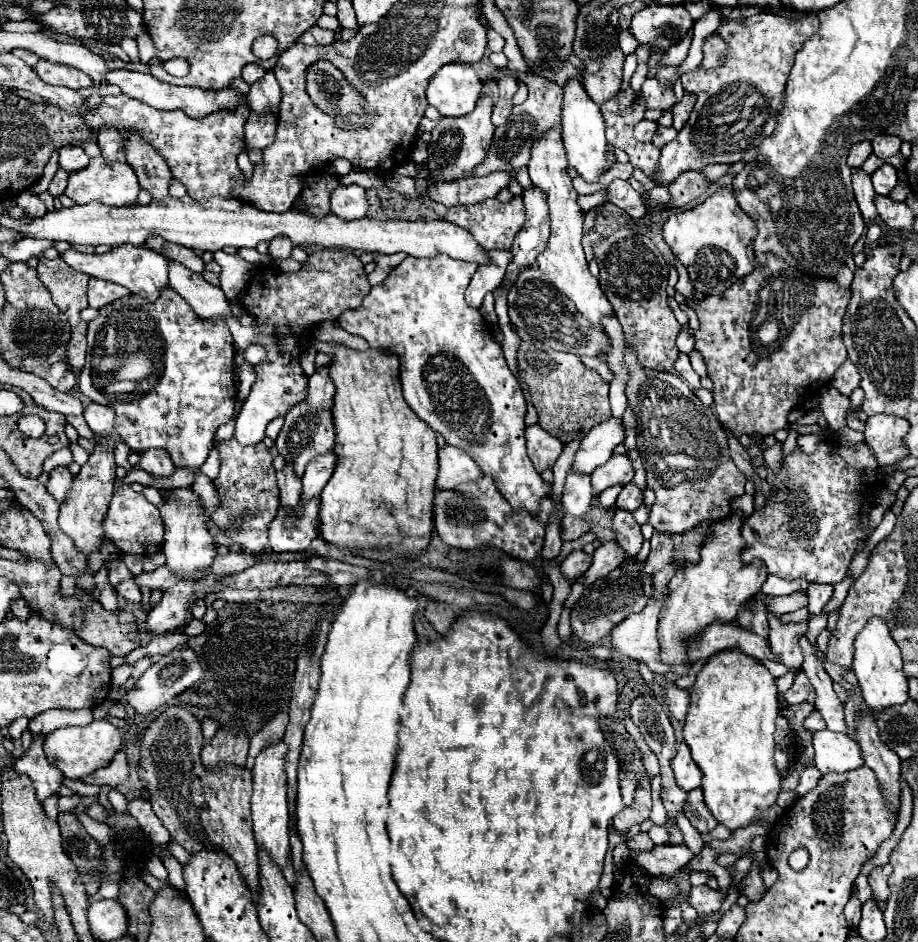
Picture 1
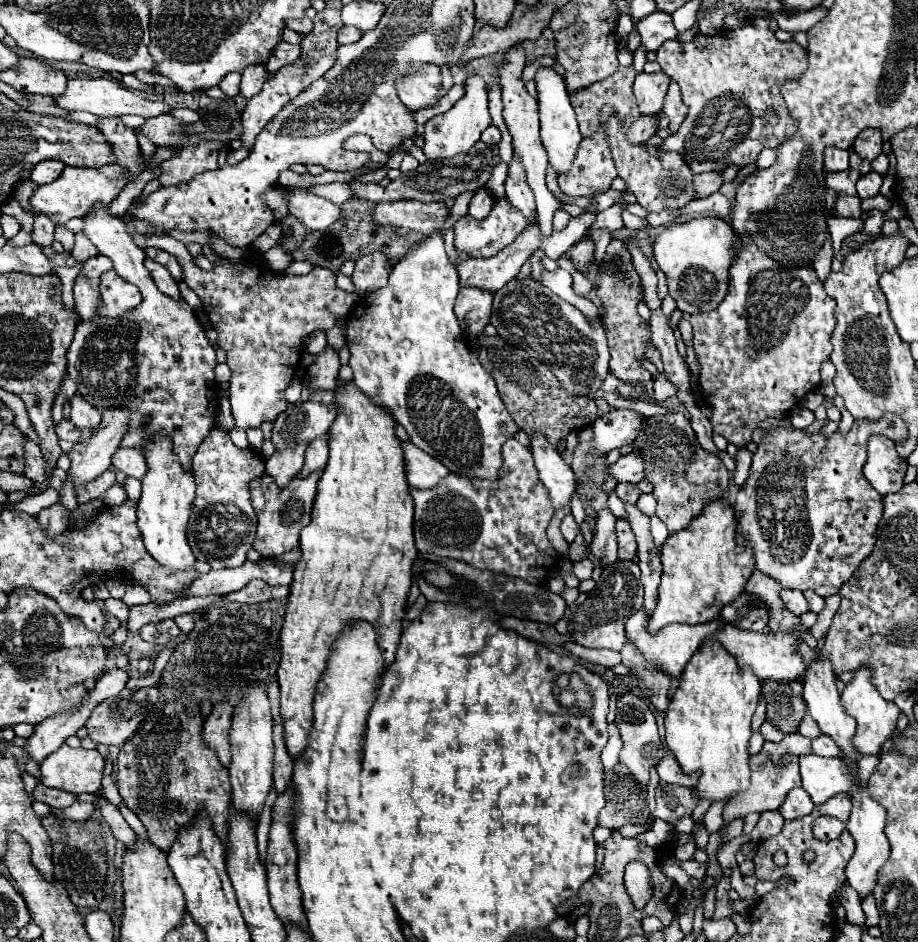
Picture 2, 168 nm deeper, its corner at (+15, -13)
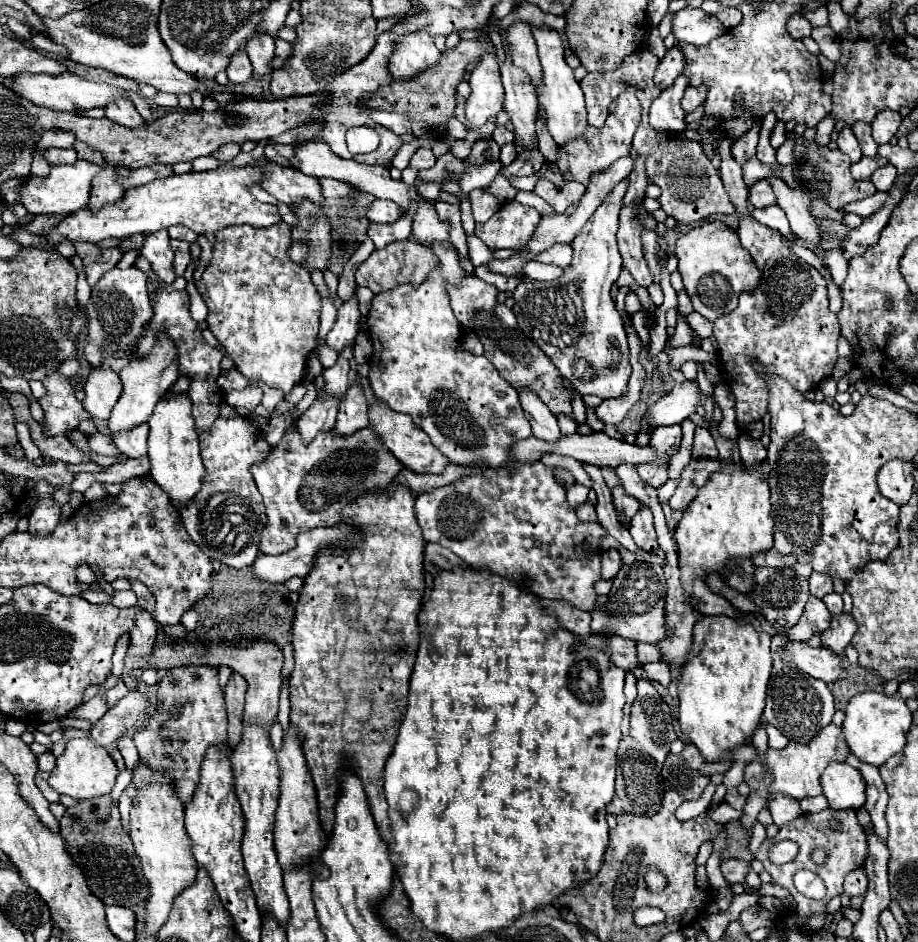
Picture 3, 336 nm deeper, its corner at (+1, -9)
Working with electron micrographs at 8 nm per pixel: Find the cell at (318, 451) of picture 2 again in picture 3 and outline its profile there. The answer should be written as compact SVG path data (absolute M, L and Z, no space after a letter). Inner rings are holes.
M358 377L358 381L354 381L354 389L350 389L350 393L346 393L346 397L342 397L340 401L340 411L334 429L346 437L358 429L368 427L366 411L368 411L368 401L364 397L364 389Z

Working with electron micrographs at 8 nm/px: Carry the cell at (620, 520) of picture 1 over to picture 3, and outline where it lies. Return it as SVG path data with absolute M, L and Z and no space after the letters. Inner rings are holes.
M640 507L640 511L630 519L630 527L628 527L632 539L636 541L636 545L642 551L654 553L658 549L658 541L656 541L656 531L654 531L654 521L652 521L652 513L646 507Z

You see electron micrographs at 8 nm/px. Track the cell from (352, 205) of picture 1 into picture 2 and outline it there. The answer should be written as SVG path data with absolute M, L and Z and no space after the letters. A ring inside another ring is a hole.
M288 189L288 211L300 219L308 229L322 231L340 219L340 207L332 201L312 195L304 189Z

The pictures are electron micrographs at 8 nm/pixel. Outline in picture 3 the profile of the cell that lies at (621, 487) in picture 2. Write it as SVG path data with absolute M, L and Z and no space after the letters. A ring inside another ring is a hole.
M654 463L638 465L638 473L642 481L646 481L652 487L662 487L668 481L668 465L654 465Z

